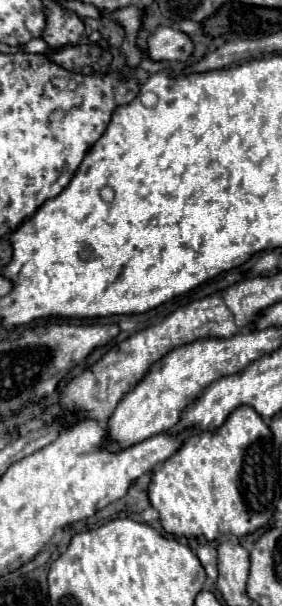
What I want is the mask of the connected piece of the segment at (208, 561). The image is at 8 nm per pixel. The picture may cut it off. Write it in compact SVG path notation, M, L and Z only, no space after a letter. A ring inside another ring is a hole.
M202 545L202 547L198 547L196 555L198 555L202 567L206 569L206 575L210 579L216 579L216 575L218 575L218 571L216 571L216 547L214 545Z

